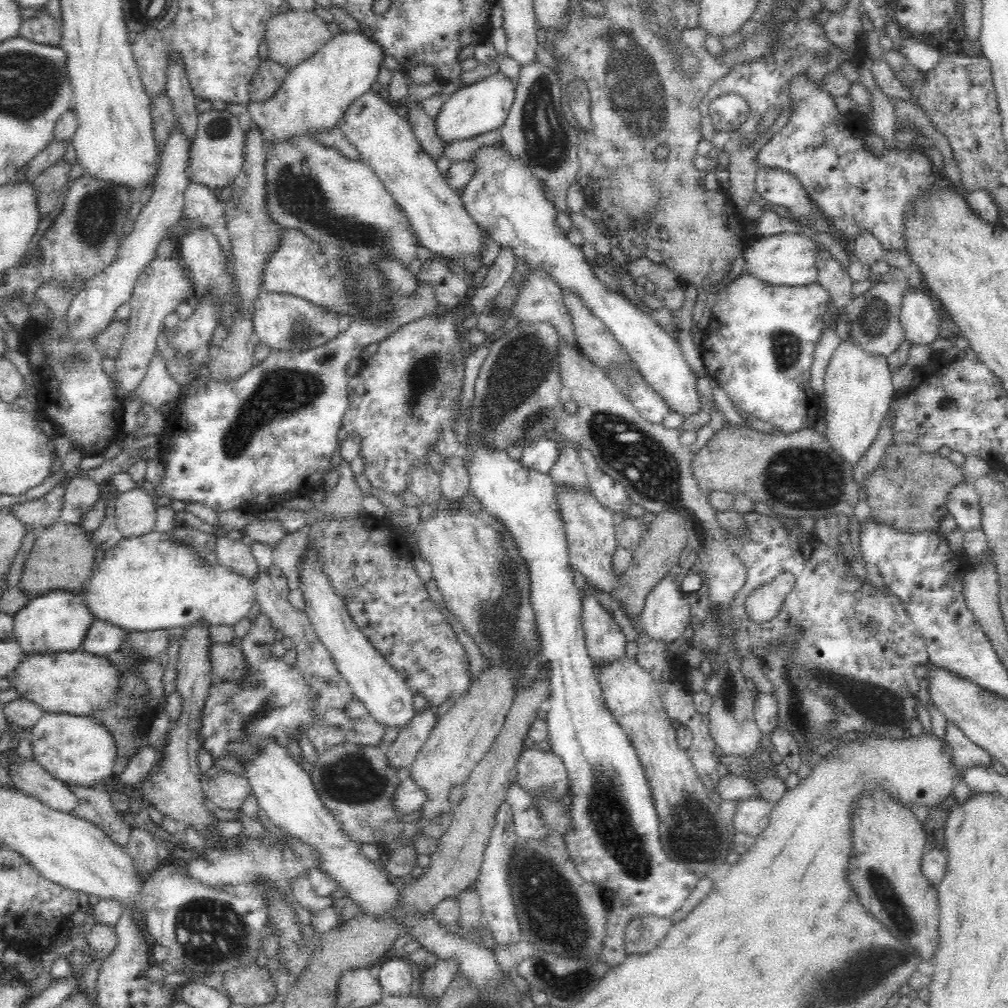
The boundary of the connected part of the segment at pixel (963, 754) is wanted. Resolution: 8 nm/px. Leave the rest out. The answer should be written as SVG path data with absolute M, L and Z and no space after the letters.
M947 720L946 737L953 745L958 763L965 769L976 766L988 768L994 764L995 757L986 748L971 740L956 720Z

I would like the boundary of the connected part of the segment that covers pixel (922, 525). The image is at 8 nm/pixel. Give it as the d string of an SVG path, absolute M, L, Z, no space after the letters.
M892 439L878 464L864 480L864 495L875 524L884 524L896 531L931 534L942 531L942 522L951 515L946 502L950 492L962 484L973 485L974 478L960 464L952 462L938 449L926 449L921 441Z

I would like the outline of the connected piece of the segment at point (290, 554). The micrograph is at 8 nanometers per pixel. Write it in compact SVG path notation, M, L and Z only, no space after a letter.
M302 527L302 530L293 533L284 533L276 542L270 545L272 550L273 564L285 572L288 577L289 588L297 588L297 575L295 574L295 564L299 555L299 548L303 543L304 532L308 530Z

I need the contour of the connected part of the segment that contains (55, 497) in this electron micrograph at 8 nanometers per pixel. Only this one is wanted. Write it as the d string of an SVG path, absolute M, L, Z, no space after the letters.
M68 482L56 486L54 490L50 490L48 494L35 499L24 499L21 501L14 501L6 506L5 510L8 510L9 514L12 514L15 518L18 518L24 525L26 524L54 524L58 520L63 505L64 486Z

